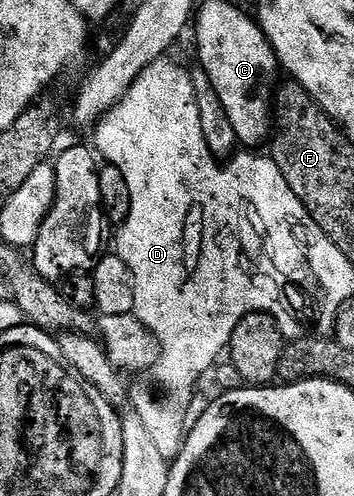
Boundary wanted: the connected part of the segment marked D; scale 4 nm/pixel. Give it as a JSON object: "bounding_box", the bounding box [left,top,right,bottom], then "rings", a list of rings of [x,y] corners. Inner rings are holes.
{"bounding_box":[92,60,309,463],"rings":[[[170,60],[153,61],[134,80],[127,93],[93,126],[94,141],[92,140],[92,145],[100,154],[101,160],[115,165],[120,171],[120,175],[124,175],[124,179],[128,183],[130,210],[126,216],[126,222],[117,230],[118,249],[116,249],[116,256],[124,259],[128,271],[132,271],[134,316],[138,317],[144,327],[154,333],[156,339],[162,345],[162,354],[159,361],[152,368],[152,375],[158,380],[159,387],[166,392],[166,398],[163,401],[142,401],[139,405],[136,405],[136,411],[140,415],[144,427],[148,427],[148,435],[152,435],[152,443],[156,443],[160,455],[164,455],[164,459],[172,463],[178,458],[182,450],[184,430],[188,425],[186,408],[190,405],[190,392],[193,391],[194,384],[201,379],[202,373],[204,375],[209,374],[214,366],[219,363],[223,354],[227,352],[232,339],[232,331],[236,331],[236,323],[240,323],[242,316],[246,313],[254,313],[258,307],[264,307],[264,299],[260,299],[260,296],[262,296],[260,265],[256,265],[256,259],[260,259],[260,253],[264,249],[264,241],[276,241],[276,233],[286,233],[286,231],[290,231],[290,227],[294,229],[298,217],[306,217],[309,212],[306,211],[304,203],[300,203],[300,199],[292,191],[292,187],[288,187],[288,179],[284,179],[284,175],[278,164],[275,163],[273,156],[261,157],[258,154],[261,152],[258,151],[238,151],[225,163],[219,158],[211,156],[208,145],[204,141],[204,133],[200,131],[200,111],[196,107],[196,91],[192,87],[190,74],[185,68],[182,70],[176,62]],[[246,241],[248,243],[254,241],[252,251],[248,253],[250,259],[254,259],[254,261],[244,261],[244,243]]]}

